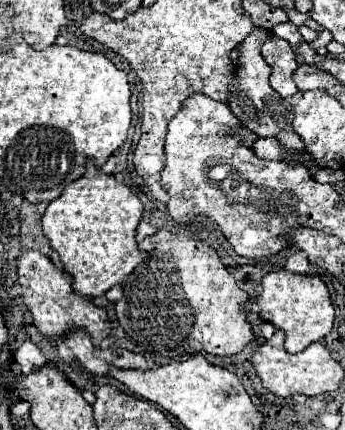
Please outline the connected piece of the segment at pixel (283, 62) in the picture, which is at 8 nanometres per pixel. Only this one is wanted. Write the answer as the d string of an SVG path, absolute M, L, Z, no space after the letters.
M271 35L263 45L261 45L261 55L263 59L271 65L271 87L281 95L281 97L291 97L297 93L293 73L297 69L293 49L287 45L277 35Z

